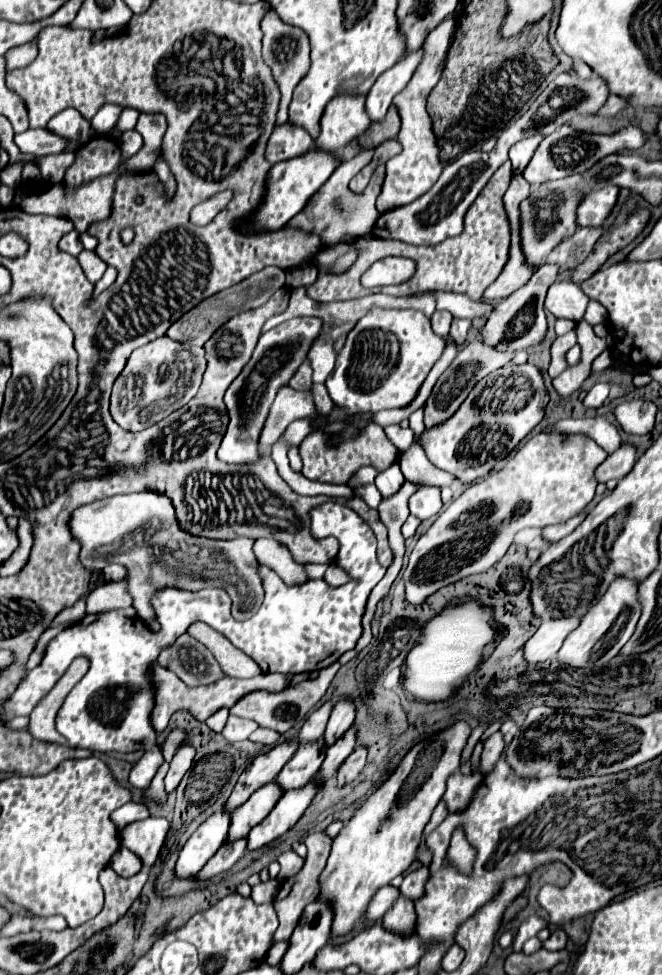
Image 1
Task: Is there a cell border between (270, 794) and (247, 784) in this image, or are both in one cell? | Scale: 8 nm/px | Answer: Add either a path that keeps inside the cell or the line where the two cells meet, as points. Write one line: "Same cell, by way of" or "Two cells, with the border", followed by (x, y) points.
Two cells, with the border (231, 813), (241, 808), (242, 804), (247, 802), (254, 792), (263, 788), (266, 784), (275, 781)

